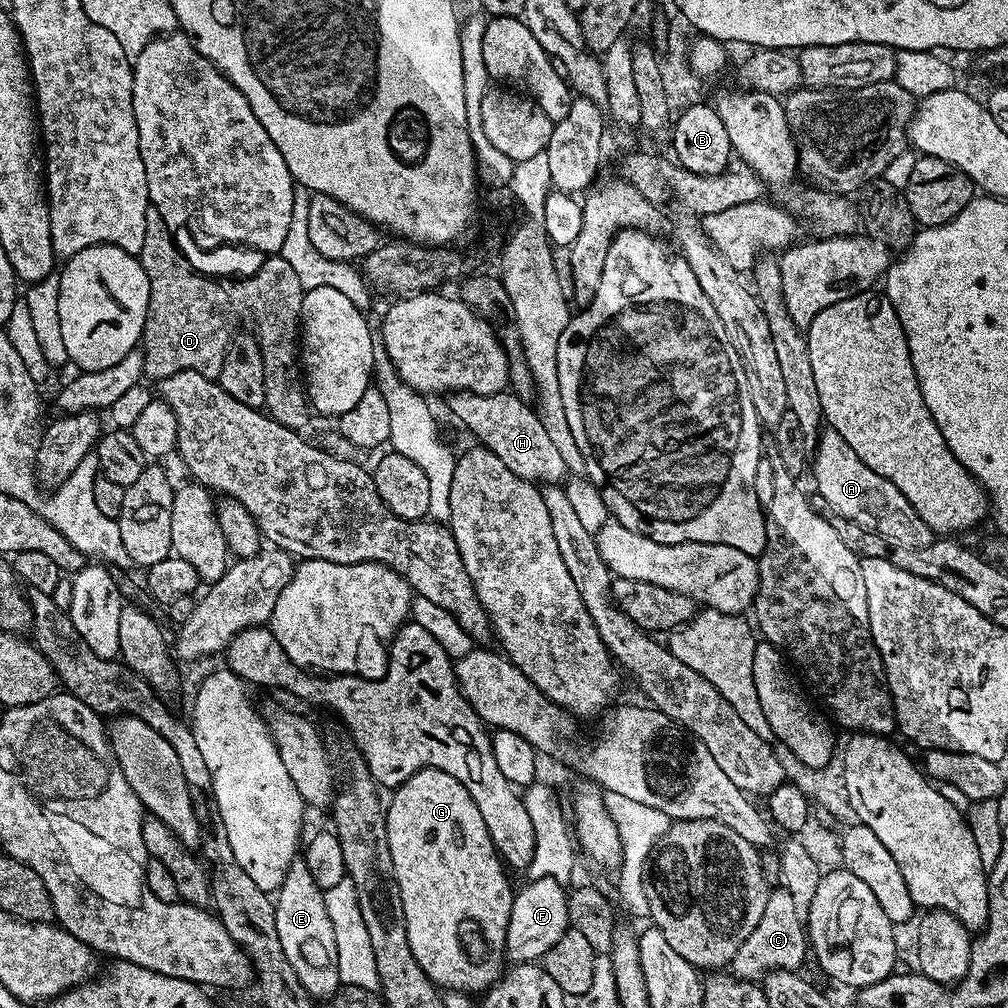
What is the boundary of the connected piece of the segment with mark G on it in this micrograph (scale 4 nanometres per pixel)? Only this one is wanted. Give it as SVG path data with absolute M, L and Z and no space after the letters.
M437 768L418 770L410 778L406 778L406 782L399 784L391 796L392 801L389 799L386 804L386 834L390 842L390 858L394 858L394 878L402 894L402 910L406 914L406 934L410 938L410 950L414 950L414 958L418 958L418 966L422 966L422 970L432 979L432 983L441 989L469 994L483 993L499 981L506 968L507 923L510 922L514 887L512 888L511 882L508 881L506 865L490 838L490 830L486 828L482 810L478 810L478 802L470 798L470 790L466 790L466 786L458 782L458 778Z

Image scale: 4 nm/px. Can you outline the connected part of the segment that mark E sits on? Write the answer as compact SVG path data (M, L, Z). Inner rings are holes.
M297 858L288 867L286 878L274 893L274 903L278 922L278 938L282 942L282 950L286 950L286 958L289 959L290 966L294 966L294 974L298 974L302 986L306 986L313 1001L327 1000L342 987L338 974L338 946L334 943L334 926L330 926L330 914L326 914L324 889L318 886L318 882L314 880L314 874L310 874L310 866L306 866L304 859Z

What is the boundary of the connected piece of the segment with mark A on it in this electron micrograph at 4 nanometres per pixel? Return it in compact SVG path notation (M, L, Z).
M825 427L819 433L814 444L814 461L810 470L816 474L815 491L845 518L850 518L850 522L858 522L858 526L874 530L898 546L921 548L932 543L932 528L926 526L922 518L918 518L918 510L906 502L906 494L902 494L894 482L882 478L882 474L874 474L874 470L870 470L870 466L866 466L866 462L862 462L854 450L850 450L846 438L842 438L838 430Z

